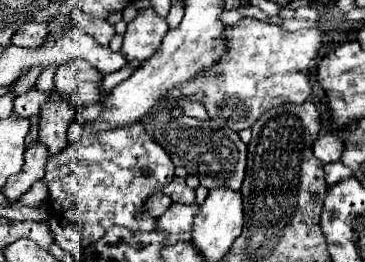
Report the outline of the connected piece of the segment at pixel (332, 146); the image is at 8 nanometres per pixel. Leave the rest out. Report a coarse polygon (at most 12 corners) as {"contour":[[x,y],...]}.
{"contour":[[321,133],[313,145],[325,165],[339,161],[345,143]]}

